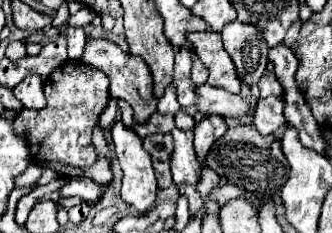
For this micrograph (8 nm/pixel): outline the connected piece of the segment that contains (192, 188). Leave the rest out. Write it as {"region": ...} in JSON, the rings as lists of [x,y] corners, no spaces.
{"region":[[[173,131],[173,157],[171,157],[171,173],[173,181],[179,187],[179,193],[189,197],[191,215],[197,213],[203,205],[201,195],[197,195],[197,181],[201,179],[201,165],[195,157],[193,149],[193,131]]]}

